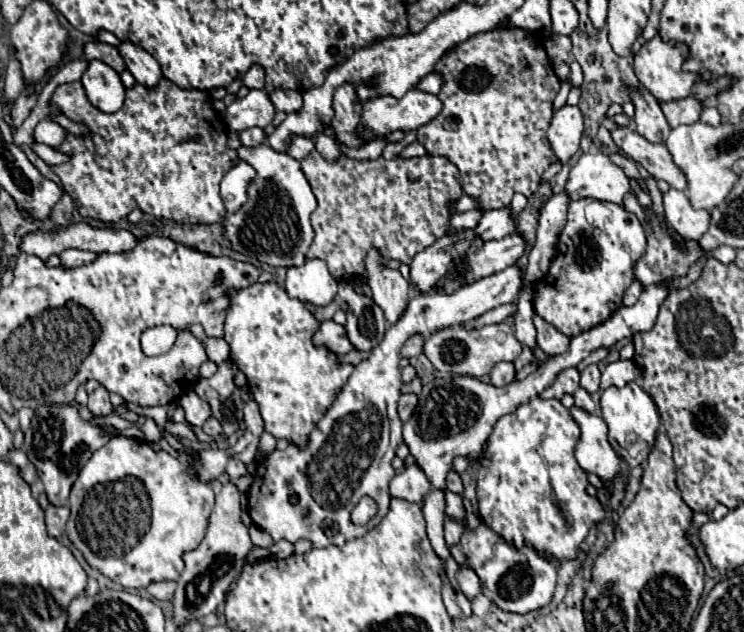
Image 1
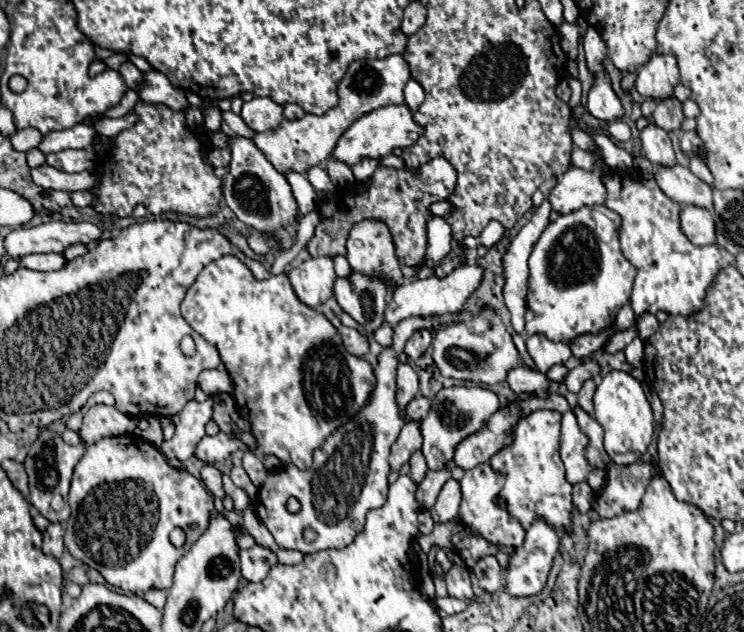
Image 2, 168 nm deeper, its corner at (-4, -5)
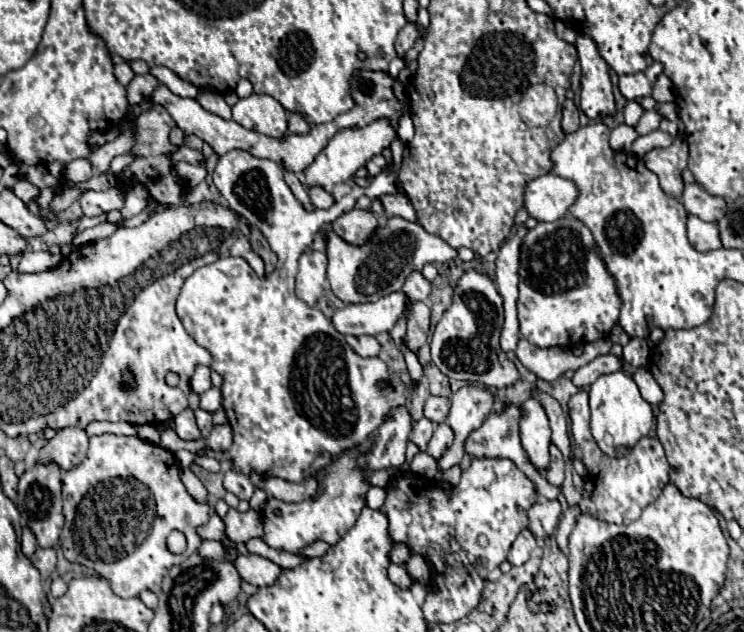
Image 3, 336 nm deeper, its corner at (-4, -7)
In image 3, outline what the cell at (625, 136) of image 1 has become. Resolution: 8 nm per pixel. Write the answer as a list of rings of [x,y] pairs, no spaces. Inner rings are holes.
[[[686,183],[680,201],[688,213],[704,221],[718,221],[726,211],[726,201],[722,197],[708,195],[708,191],[698,183]]]

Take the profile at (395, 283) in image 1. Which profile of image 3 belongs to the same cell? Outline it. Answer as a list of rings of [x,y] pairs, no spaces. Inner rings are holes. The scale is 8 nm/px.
[[[360,209],[344,213],[332,223],[332,231],[336,231],[336,235],[340,235],[340,239],[344,239],[346,243],[366,243],[368,235],[372,235],[376,227],[378,219],[370,211]]]

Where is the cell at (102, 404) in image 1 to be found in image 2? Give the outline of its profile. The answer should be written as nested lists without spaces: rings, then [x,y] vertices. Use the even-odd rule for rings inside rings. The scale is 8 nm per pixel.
[[[94,405],[86,411],[78,435],[84,445],[94,445],[102,437],[132,435],[136,425],[138,425],[136,417],[132,419],[108,405]]]

